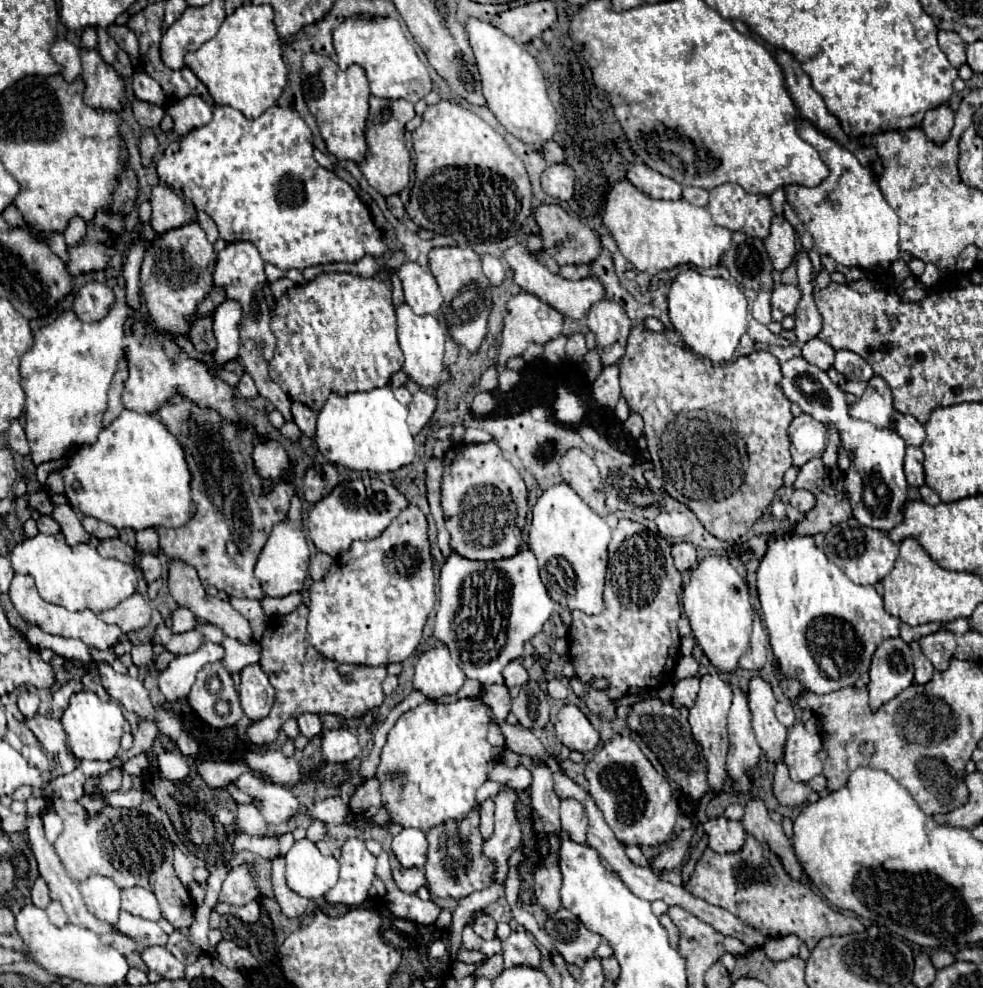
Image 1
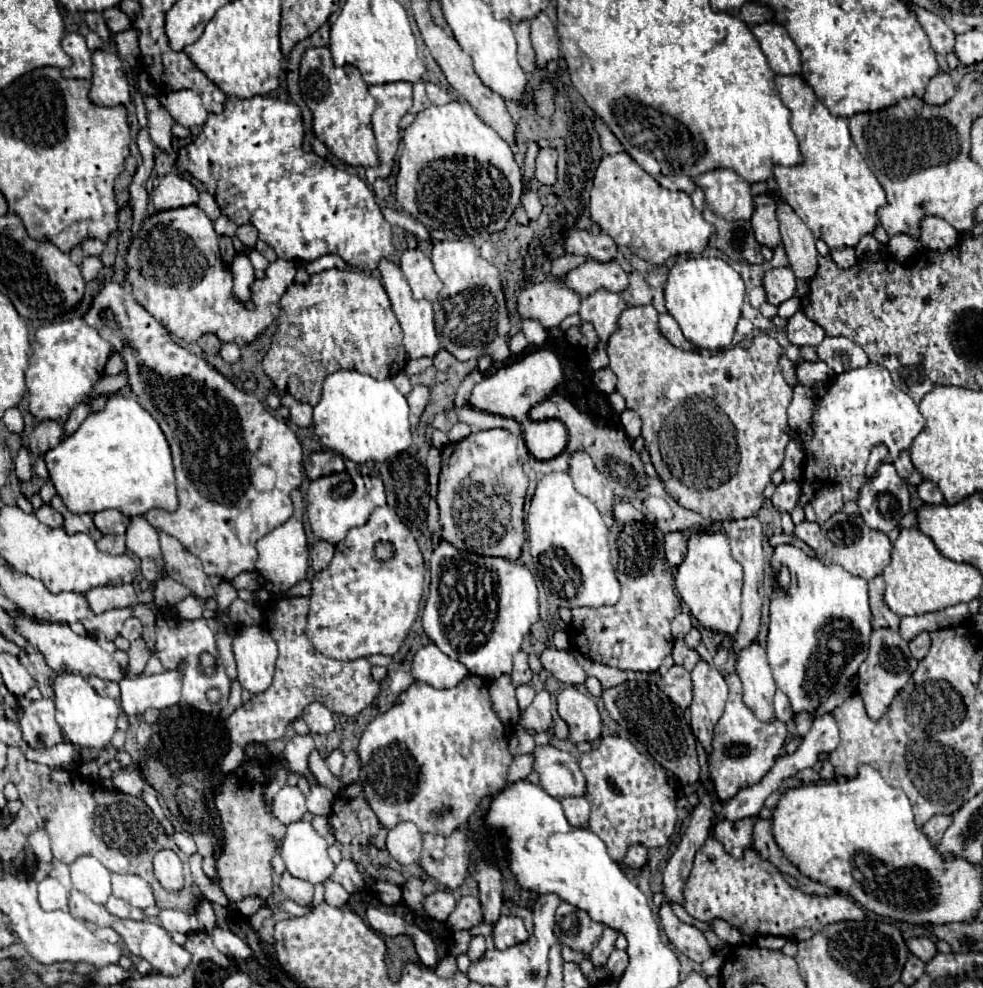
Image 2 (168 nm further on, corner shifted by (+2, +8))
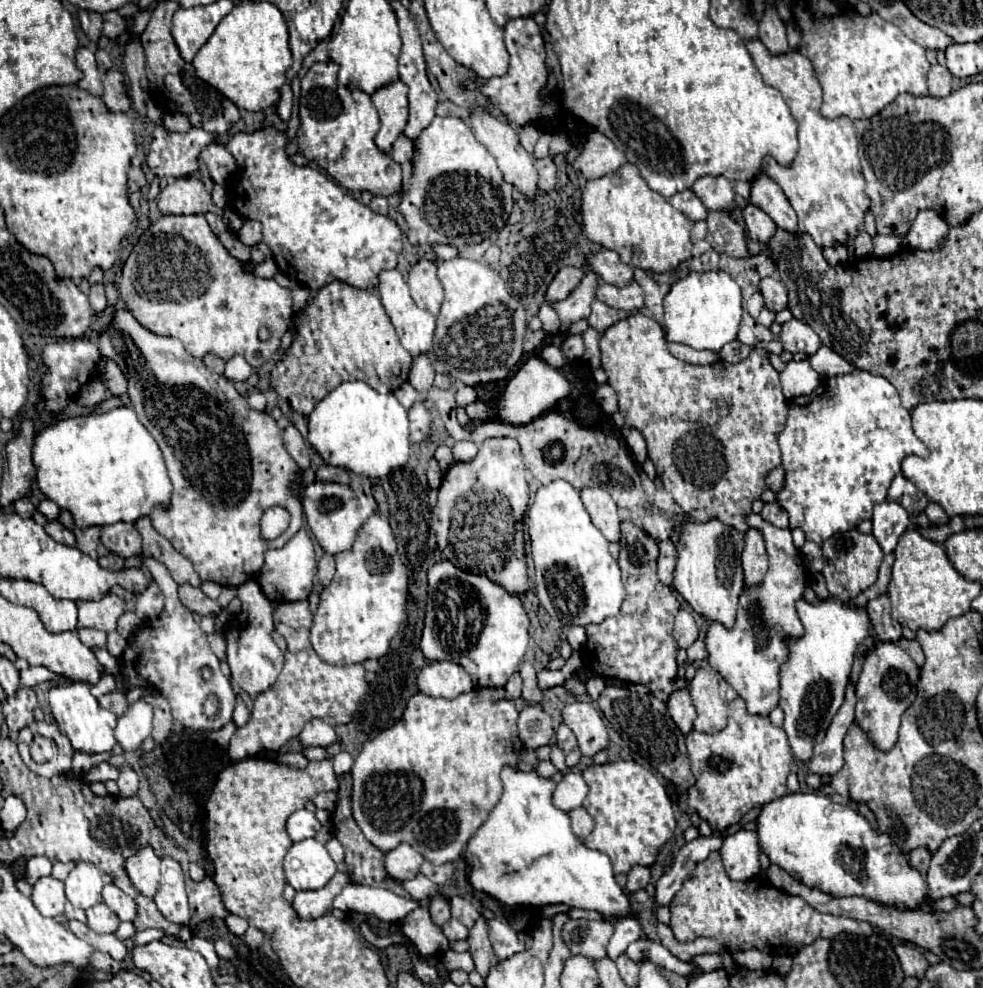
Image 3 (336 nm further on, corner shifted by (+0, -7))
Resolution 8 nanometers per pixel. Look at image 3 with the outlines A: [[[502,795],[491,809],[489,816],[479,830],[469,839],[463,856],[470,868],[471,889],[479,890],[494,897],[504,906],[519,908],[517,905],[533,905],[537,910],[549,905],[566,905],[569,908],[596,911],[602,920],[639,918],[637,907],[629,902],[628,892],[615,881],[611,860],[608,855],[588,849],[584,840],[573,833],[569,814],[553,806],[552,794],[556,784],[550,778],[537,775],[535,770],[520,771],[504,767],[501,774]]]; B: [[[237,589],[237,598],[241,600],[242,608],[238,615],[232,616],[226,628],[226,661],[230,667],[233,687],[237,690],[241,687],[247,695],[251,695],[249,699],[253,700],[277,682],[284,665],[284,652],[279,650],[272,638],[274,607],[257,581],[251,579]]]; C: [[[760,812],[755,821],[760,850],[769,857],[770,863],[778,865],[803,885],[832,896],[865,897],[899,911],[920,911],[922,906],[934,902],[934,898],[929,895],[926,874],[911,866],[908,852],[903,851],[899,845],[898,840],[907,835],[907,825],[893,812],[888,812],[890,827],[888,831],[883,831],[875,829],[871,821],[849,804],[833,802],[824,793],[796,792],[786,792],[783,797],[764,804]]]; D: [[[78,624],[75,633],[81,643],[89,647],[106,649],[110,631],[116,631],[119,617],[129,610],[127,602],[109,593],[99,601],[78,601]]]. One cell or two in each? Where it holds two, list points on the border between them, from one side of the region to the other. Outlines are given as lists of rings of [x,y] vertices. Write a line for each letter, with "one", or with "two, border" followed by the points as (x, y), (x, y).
A: one
B: one
C: one
D: two, border (76, 628), (87, 626), (103, 630), (107, 634)

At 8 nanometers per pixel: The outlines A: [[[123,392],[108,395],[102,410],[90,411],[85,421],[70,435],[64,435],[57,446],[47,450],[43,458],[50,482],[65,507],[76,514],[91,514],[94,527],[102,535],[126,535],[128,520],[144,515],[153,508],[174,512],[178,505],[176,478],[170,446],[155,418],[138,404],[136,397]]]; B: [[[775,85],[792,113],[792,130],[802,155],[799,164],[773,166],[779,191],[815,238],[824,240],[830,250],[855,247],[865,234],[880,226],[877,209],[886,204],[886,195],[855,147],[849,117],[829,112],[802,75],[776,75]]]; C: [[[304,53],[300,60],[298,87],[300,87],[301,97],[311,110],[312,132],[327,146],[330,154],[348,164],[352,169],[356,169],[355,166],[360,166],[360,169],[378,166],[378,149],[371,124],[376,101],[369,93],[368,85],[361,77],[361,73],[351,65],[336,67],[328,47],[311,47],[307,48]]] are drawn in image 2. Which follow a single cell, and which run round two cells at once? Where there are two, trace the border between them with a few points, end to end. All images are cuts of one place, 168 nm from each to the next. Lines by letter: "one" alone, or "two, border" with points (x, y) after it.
A: two, border (92, 515), (96, 511), (113, 508), (118, 509), (127, 520)
B: one
C: one

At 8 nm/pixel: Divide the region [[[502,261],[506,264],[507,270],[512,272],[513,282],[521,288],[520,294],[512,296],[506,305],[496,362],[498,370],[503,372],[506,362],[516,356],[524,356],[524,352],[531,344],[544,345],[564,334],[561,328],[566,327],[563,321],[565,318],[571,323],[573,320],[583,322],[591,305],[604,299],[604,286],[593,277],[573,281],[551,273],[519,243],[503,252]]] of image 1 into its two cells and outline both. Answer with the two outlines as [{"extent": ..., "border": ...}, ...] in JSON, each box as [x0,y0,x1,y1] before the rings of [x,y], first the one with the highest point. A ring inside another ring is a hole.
[{"extent":[502,244,604,322],"border":[[[515,244],[503,252],[502,261],[507,266],[507,270],[512,272],[512,280],[521,288],[521,291],[530,292],[538,296],[541,301],[551,305],[557,312],[568,318],[569,322],[573,320],[585,320],[591,305],[604,299],[604,286],[593,277],[583,278],[582,280],[567,280],[561,276],[551,273],[545,265],[540,264],[528,252],[523,244]]]},{"extent":[496,291,566,372],"border":[[[521,291],[520,294],[512,296],[506,305],[496,362],[498,370],[503,372],[509,359],[514,359],[516,356],[524,356],[524,352],[530,348],[531,344],[544,345],[564,334],[564,330],[561,330],[563,326],[566,327],[563,320],[563,315],[557,312],[555,308],[541,301],[538,296],[534,296],[530,292]]]}]

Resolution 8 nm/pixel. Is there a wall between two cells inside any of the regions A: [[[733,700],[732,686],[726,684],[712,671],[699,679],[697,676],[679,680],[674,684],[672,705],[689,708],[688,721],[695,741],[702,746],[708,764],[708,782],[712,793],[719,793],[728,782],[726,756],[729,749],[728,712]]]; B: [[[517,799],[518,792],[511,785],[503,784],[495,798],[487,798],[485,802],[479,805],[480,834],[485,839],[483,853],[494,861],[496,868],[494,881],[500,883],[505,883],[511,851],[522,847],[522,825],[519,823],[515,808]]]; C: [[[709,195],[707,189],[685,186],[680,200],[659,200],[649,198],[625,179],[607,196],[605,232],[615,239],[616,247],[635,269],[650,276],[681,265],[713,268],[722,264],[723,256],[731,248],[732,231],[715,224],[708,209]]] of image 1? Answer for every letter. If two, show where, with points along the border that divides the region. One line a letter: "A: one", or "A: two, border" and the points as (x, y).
A: two, border (700, 679), (696, 699), (690, 708)
B: two, border (494, 798), (493, 830), (492, 834), (485, 839)
C: two, border (682, 196), (694, 205), (707, 207)

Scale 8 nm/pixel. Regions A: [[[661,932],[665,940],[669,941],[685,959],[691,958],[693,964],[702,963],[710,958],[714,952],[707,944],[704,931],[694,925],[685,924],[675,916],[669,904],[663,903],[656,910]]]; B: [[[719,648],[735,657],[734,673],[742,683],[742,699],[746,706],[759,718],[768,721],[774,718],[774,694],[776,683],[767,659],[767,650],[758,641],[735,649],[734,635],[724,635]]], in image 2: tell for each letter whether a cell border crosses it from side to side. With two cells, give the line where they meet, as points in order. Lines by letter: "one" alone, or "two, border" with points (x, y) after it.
A: one
B: one

